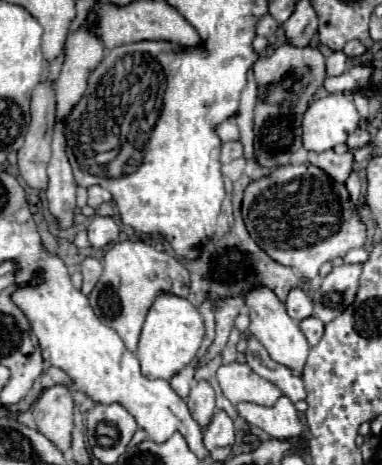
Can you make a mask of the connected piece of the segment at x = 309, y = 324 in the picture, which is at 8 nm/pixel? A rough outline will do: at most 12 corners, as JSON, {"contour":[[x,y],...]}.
{"contour":[[308,317],[300,323],[310,345],[322,339],[322,321]]}

